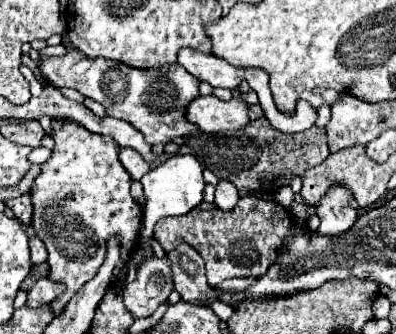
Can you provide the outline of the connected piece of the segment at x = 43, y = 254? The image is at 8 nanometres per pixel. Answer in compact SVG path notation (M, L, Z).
M31 237L29 247L31 247L31 263L39 265L47 261L47 249L43 249L43 241L39 241L39 237Z

